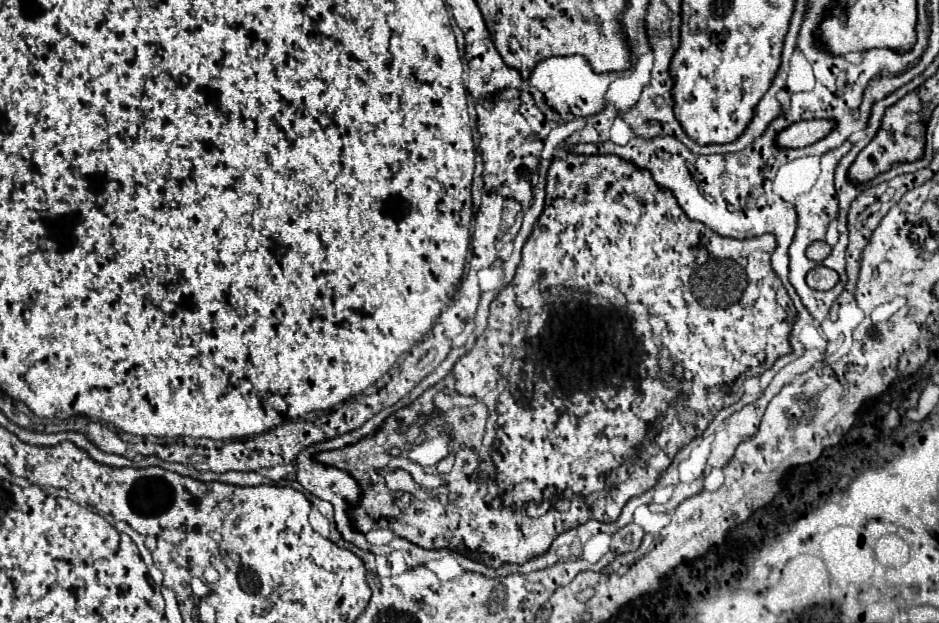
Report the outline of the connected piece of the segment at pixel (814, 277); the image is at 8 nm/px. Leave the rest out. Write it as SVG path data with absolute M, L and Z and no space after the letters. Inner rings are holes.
M816 266L806 274L806 284L814 290L828 290L836 284L836 272L824 266Z

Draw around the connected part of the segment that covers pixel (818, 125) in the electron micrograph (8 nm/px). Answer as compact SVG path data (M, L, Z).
M806 120L788 126L784 132L776 136L776 142L782 148L804 148L828 136L834 128L836 128L836 120Z

